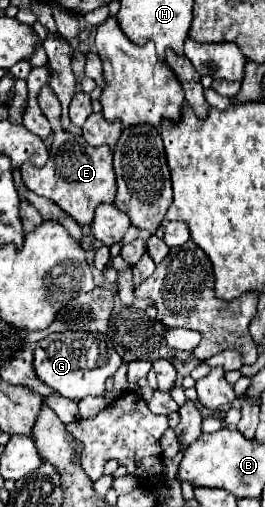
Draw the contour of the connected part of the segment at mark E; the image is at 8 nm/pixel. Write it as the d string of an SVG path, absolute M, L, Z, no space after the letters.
M71 126L69 130L53 132L53 146L49 150L47 164L41 168L37 168L35 164L23 164L21 178L27 190L35 192L37 196L53 200L79 224L89 224L93 220L93 210L101 202L115 200L115 172L111 148L109 146L93 148L85 144L81 130L75 126Z

